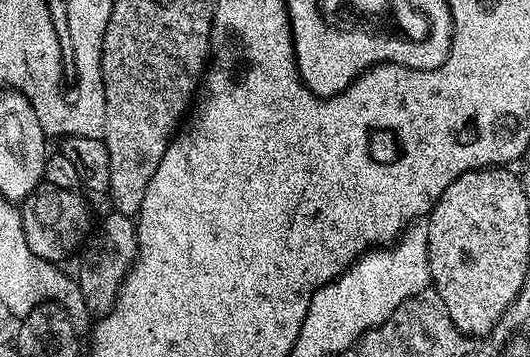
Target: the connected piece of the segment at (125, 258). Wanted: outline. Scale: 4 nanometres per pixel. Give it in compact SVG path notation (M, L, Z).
M110 214L104 217L103 228L100 229L99 236L96 239L94 236L90 240L89 246L82 252L83 260L79 263L77 282L87 310L91 313L94 311L105 313L115 304L115 299L123 284L123 278L131 270L131 266L135 263L135 257L139 253L136 220L129 215Z

